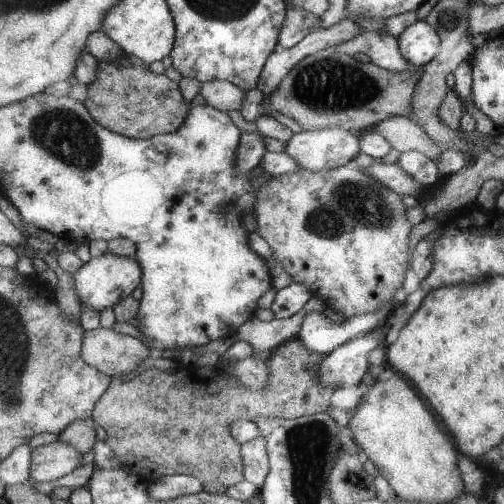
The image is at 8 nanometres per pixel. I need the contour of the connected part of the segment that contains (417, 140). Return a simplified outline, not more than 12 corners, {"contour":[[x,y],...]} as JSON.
{"contour":[[391,116],[374,129],[399,153],[444,153],[415,120]]}

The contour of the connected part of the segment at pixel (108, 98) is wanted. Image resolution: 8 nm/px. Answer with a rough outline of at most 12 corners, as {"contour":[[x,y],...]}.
{"contour":[[99,61],[84,104],[101,126],[145,140],[193,106],[179,82]]}

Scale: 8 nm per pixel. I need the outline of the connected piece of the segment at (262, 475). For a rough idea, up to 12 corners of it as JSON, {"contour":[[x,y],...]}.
{"contour":[[263,434],[242,445],[245,479],[262,487],[271,474]]}

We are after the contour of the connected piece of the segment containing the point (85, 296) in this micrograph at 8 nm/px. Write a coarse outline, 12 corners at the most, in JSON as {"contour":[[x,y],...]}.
{"contour":[[135,256],[91,258],[71,284],[81,305],[101,313],[141,286]]}

